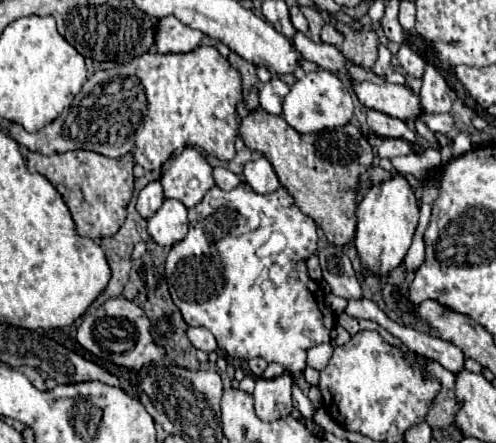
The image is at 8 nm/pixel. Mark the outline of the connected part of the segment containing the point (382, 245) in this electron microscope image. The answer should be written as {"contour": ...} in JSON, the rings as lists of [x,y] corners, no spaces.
{"contour":[[[395,174],[389,180],[383,180],[381,184],[371,186],[369,192],[359,202],[357,218],[359,222],[357,222],[357,234],[355,234],[355,248],[363,264],[379,276],[389,274],[393,268],[397,268],[403,262],[419,220],[417,196],[411,184],[407,182],[407,178],[401,174]]]}

